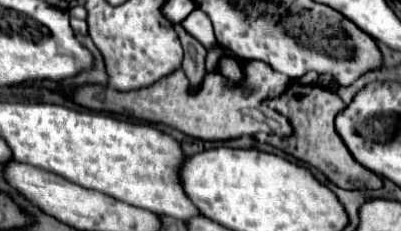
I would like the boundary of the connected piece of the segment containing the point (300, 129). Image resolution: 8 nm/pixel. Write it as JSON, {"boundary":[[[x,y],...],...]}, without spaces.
{"boundary":[[[290,81],[286,91],[274,99],[268,99],[266,105],[274,107],[280,115],[284,115],[290,125],[292,125],[292,135],[288,137],[278,137],[278,135],[268,135],[266,143],[282,149],[284,153],[314,165],[316,169],[320,169],[334,185],[342,187],[342,189],[380,189],[382,187],[382,179],[372,173],[370,169],[362,167],[360,163],[354,161],[354,157],[350,155],[350,151],[346,149],[346,145],[342,143],[340,135],[334,129],[334,117],[340,113],[340,109],[346,107],[346,103],[332,93],[328,87],[322,87],[318,83],[310,83],[310,85],[302,85],[298,81]]]}

